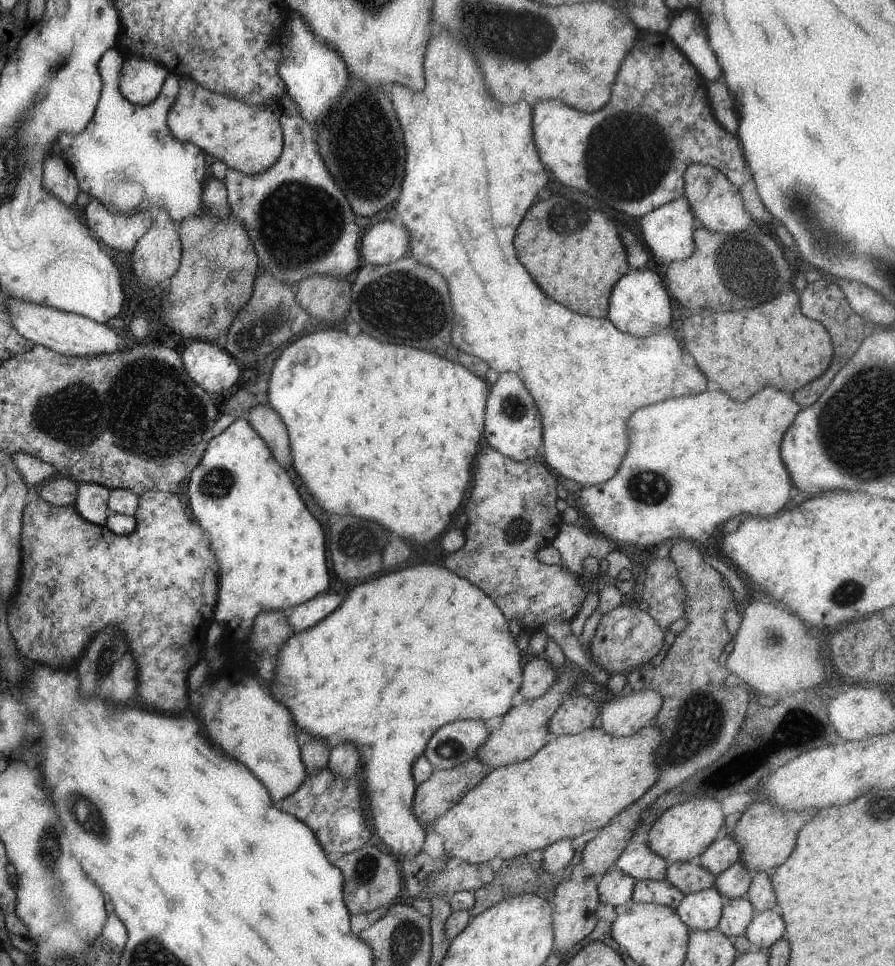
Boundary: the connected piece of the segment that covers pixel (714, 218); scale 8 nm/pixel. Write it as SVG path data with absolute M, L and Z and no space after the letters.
M701 163L690 164L683 173L683 196L689 203L695 224L714 233L736 233L751 228L753 221L743 209L738 188L716 168Z

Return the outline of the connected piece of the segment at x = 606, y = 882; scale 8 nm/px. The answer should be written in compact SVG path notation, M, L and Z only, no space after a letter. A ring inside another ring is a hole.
M607 870L596 888L598 902L611 905L612 907L623 904L626 900L631 899L635 881L634 878L620 870Z

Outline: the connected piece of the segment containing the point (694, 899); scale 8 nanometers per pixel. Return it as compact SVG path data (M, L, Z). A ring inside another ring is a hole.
M709 887L682 895L674 911L689 931L706 931L716 928L721 909L727 901L726 896L714 887Z

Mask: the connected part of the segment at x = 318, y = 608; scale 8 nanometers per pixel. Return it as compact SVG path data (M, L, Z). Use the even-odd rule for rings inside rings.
M318 594L294 606L287 612L287 622L293 633L313 626L341 602L339 594Z

